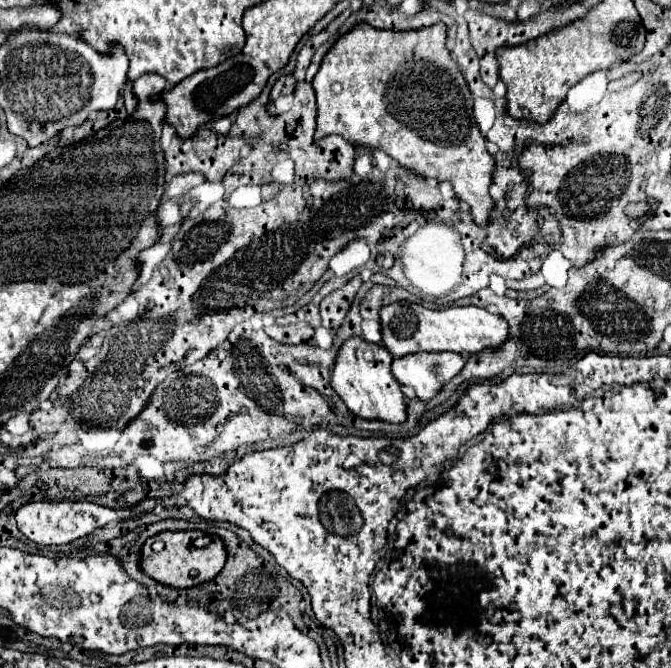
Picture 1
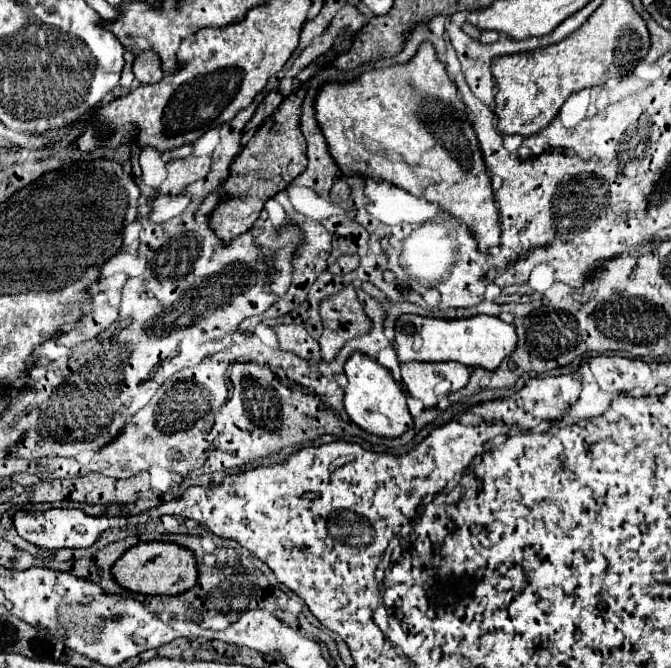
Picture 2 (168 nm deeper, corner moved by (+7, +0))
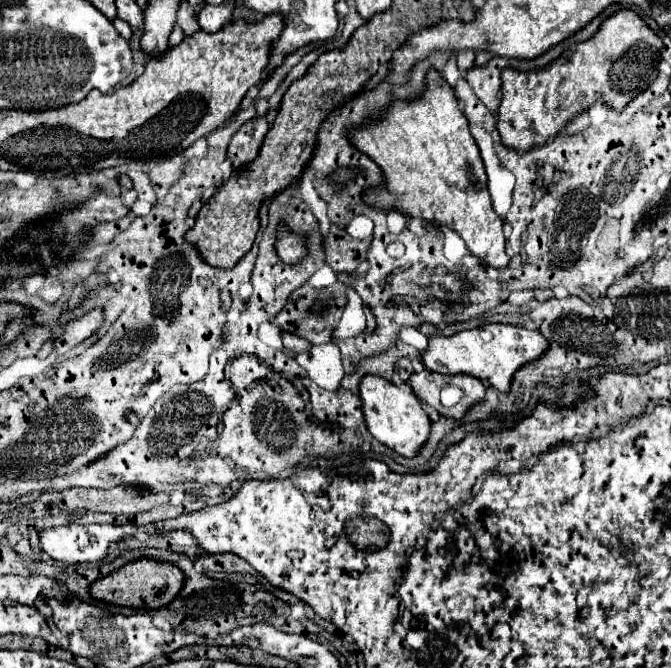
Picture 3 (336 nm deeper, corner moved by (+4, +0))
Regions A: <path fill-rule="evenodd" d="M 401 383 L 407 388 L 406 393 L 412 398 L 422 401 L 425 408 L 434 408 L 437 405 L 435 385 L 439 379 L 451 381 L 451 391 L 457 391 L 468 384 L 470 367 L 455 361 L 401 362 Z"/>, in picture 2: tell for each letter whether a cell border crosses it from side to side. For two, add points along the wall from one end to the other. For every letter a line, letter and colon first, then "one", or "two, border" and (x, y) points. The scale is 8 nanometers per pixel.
A: one

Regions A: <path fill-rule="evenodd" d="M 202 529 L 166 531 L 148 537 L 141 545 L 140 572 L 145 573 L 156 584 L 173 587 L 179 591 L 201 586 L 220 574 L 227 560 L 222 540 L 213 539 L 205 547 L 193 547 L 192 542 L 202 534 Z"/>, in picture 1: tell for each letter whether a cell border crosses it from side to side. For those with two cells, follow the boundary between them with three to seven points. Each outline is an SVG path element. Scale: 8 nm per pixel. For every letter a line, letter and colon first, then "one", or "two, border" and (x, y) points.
A: one

